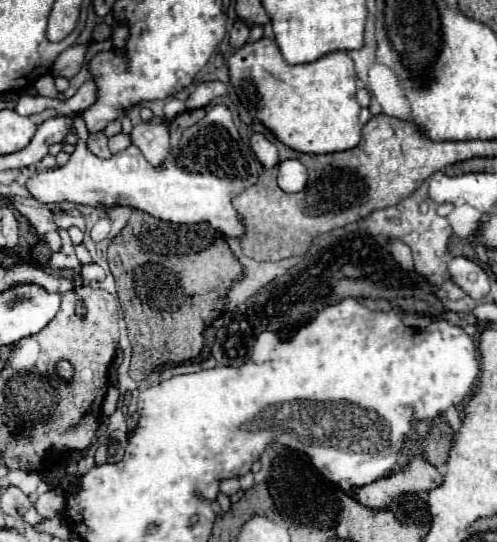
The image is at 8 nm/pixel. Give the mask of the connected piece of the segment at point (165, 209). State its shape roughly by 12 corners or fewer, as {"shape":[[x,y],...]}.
{"shape":[[226,105],[186,129],[166,165],[80,139],[26,187],[40,203],[130,207],[244,235],[232,197],[258,159]]}

